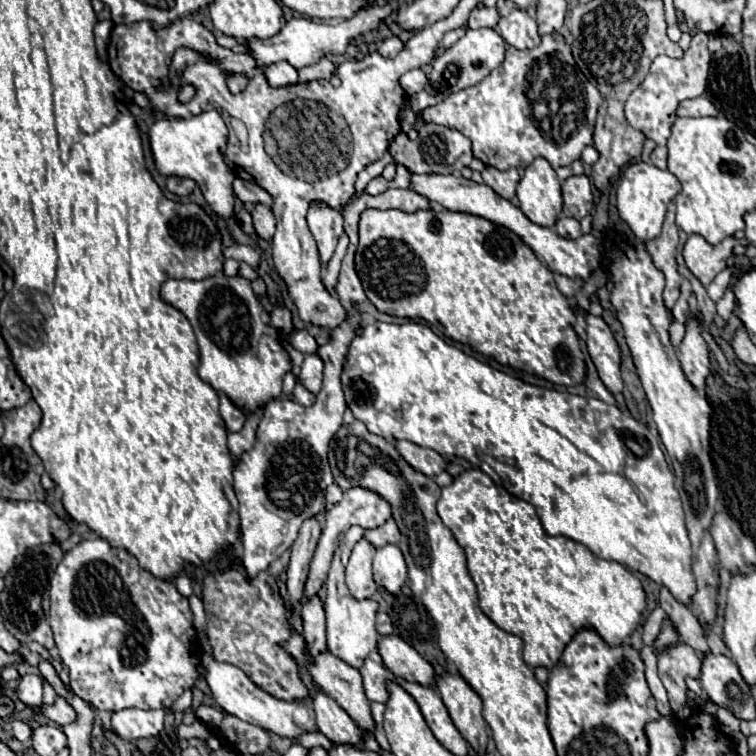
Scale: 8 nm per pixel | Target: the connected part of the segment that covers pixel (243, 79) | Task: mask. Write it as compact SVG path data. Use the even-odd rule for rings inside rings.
M227 74L227 76L225 76L225 80L227 80L227 86L229 86L231 94L241 92L241 90L249 84L247 76L243 76L243 74Z

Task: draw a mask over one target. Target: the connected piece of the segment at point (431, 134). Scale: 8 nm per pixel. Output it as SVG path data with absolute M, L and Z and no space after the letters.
M433 122L421 126L419 136L415 140L409 140L407 134L397 134L389 146L389 152L409 172L417 172L417 174L451 174L453 170L469 166L473 160L471 140L467 136L463 136L459 130L439 126Z

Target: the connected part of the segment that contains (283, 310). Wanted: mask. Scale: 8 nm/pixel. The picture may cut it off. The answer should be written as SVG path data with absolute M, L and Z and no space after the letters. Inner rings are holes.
M275 307L271 312L271 324L280 333L290 333L293 330L292 313L286 307Z

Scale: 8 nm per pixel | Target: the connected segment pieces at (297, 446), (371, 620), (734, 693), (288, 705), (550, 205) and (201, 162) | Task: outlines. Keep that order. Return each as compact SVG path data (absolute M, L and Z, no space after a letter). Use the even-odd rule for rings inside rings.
M349 312L347 320L331 330L329 340L317 348L323 360L323 388L317 402L309 408L291 398L277 398L265 404L265 414L257 426L255 444L243 452L233 470L233 488L239 500L243 568L247 578L255 578L267 570L297 538L301 524L325 510L325 488L333 484L333 474L327 462L329 442L343 424L343 390L339 374L347 356L347 348L355 338L355 330L363 324L361 312Z
M351 526L349 532L345 534L343 542L339 544L339 548L333 554L333 562L331 562L331 570L327 576L327 598L325 598L325 612L327 612L327 648L333 656L341 658L343 662L347 662L353 668L361 668L363 660L377 650L377 640L379 634L375 630L375 612L377 612L377 602L373 600L355 600L351 598L347 586L345 586L345 566L351 554L351 548L355 546L355 542L359 542L363 538L363 528L361 526Z
M707 652L703 656L699 682L711 702L717 706L725 706L741 720L755 718L755 700L751 688L743 682L739 668L731 658Z
M205 654L201 662L205 666L205 680L211 686L213 698L225 712L229 712L229 714L233 714L245 722L263 726L265 730L275 732L279 736L293 738L293 740L305 732L317 732L319 730L317 722L315 722L315 712L311 706L307 706L303 702L285 702L285 700L279 700L279 698L267 694L255 682L251 682L243 670L239 670L233 664L217 662L211 654Z
M535 158L521 174L517 184L519 208L531 222L539 226L553 226L563 208L561 184L545 158Z
M217 110L203 112L189 120L185 118L155 120L149 128L149 144L159 174L195 180L213 212L217 212L223 220L229 220L233 216L235 194L231 184L235 180L235 174L231 174L229 166L223 160L223 146L227 144L227 126Z

